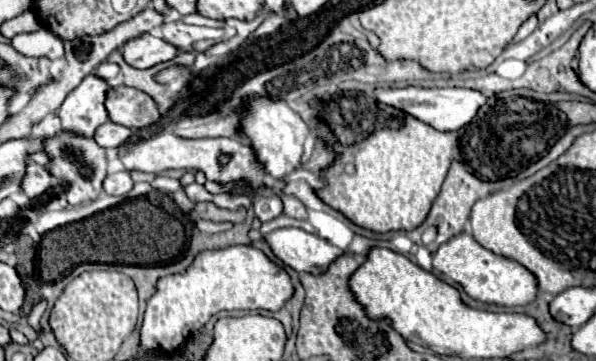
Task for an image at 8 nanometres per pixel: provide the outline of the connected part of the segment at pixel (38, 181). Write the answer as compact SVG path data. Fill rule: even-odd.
M29 166L29 172L25 172L25 184L23 184L23 192L31 198L37 200L39 196L43 196L49 188L51 188L53 176L45 170L45 166Z

